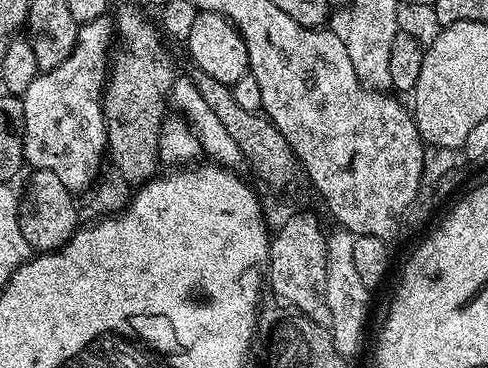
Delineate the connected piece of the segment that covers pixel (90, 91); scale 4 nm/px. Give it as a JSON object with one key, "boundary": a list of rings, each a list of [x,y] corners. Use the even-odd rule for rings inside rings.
{"boundary":[[[109,17],[81,23],[76,36],[76,48],[72,56],[60,64],[60,68],[43,70],[32,80],[28,92],[21,95],[24,108],[22,130],[22,157],[27,167],[52,172],[71,192],[85,192],[94,186],[102,166],[102,153],[106,150],[106,117],[103,109],[102,91],[112,62],[112,47],[116,42],[116,27]]]}

